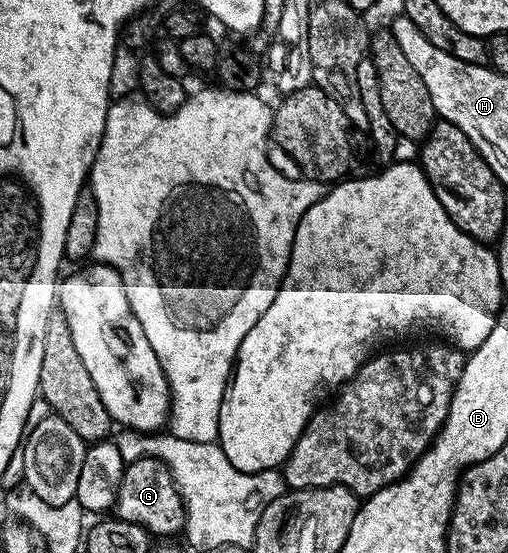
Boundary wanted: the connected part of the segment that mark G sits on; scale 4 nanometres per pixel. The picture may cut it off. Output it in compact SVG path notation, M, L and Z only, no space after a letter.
M142 458L126 463L113 510L124 522L144 526L155 536L171 536L167 534L175 534L178 530L180 533L185 526L183 497L179 495L171 469L158 458Z

